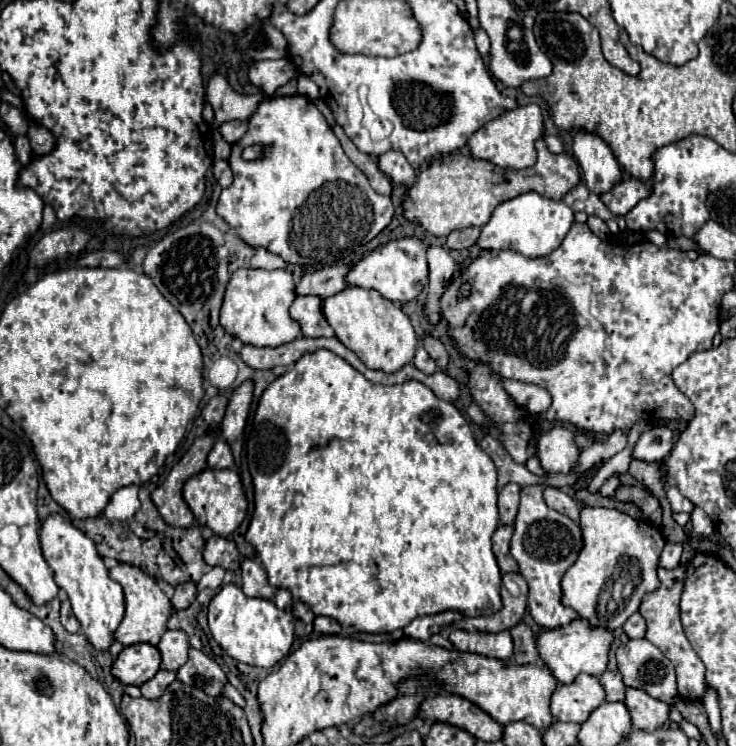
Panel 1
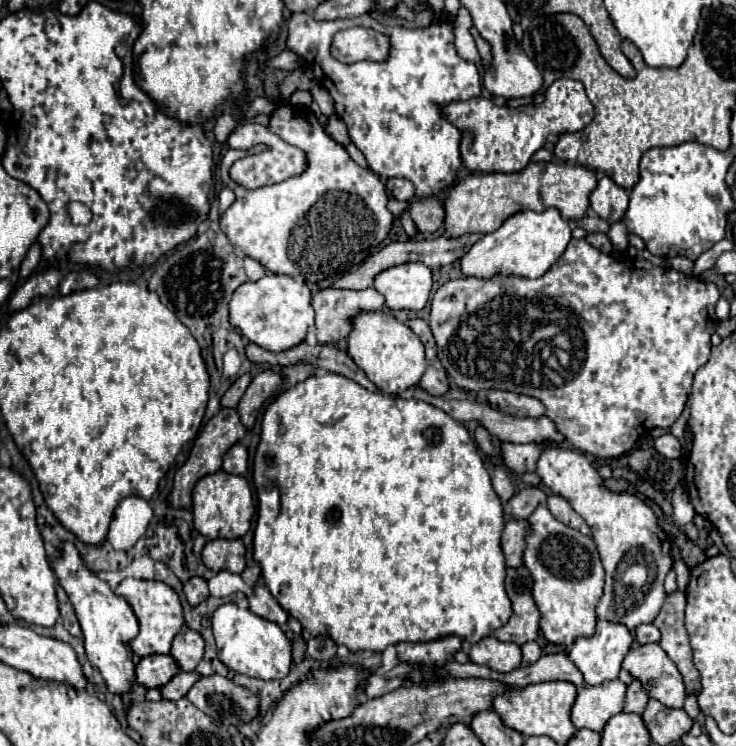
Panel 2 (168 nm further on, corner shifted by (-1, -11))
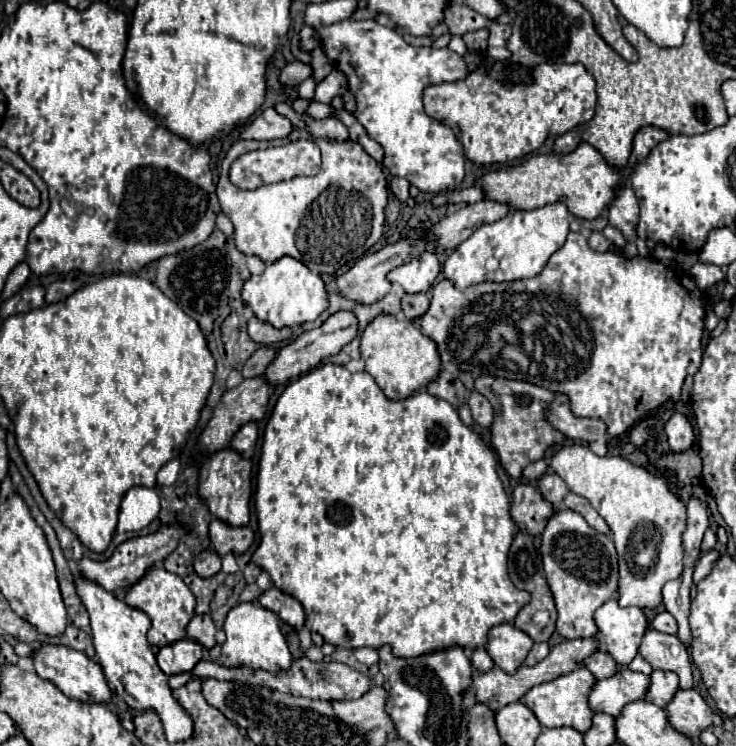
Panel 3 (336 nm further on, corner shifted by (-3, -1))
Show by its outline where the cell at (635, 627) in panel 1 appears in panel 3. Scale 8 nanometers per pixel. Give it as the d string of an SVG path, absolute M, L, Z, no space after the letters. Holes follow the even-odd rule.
M662 611L662 613L658 613L654 619L652 619L652 623L650 623L650 627L652 629L656 629L656 631L662 631L662 633L678 633L678 625L676 625L676 619L672 617L672 613L668 613L668 611Z

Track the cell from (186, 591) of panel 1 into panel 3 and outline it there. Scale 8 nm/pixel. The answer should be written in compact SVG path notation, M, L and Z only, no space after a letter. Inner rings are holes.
M204 549L198 555L194 555L194 569L200 577L212 577L220 571L222 559L214 549Z

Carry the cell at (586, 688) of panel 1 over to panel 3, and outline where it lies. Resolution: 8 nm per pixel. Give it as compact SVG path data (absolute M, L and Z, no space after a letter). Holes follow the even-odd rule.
M622 669L616 677L602 679L590 693L590 707L594 713L608 713L618 717L624 705L644 699L650 687L650 675Z

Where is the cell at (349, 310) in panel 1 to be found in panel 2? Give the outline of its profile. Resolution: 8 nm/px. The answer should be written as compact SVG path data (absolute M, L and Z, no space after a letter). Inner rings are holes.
M376 309L356 313L354 317L350 317L350 325L352 329L348 335L348 355L374 385L382 387L384 393L394 395L420 381L422 373L426 371L424 345L406 323L394 319L382 309Z

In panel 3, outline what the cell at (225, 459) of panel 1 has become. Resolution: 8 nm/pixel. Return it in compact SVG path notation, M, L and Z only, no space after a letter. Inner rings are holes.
M250 421L232 437L230 447L236 449L244 457L252 457L254 449L256 449L256 441L258 441L258 425L254 421Z

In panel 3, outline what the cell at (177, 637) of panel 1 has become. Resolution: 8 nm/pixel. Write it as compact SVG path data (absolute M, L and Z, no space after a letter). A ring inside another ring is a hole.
M196 615L188 623L188 637L204 645L204 649L212 649L216 645L216 625L210 615Z

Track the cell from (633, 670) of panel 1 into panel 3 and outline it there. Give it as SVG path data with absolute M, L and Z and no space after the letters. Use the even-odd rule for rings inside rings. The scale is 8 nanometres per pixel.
M650 629L642 639L640 653L652 665L652 669L678 673L680 689L692 689L692 663L688 647L676 635Z

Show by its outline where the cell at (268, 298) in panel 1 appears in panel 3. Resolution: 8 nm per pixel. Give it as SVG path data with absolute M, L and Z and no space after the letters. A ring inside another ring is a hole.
M284 255L282 259L270 263L262 275L250 277L244 283L242 299L252 307L256 317L268 321L270 325L276 325L278 329L314 321L328 307L328 291L322 277L312 273L304 263L290 255Z

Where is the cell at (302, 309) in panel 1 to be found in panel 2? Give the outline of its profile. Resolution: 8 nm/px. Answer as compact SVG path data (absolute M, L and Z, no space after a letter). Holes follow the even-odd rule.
M368 287L366 291L338 291L322 289L312 297L312 309L316 313L316 339L318 343L340 343L348 337L348 319L358 311L382 309L384 299L378 291Z

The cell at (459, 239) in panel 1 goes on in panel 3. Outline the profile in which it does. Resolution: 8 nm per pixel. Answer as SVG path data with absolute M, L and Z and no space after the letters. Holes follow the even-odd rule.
M478 201L472 205L464 205L462 209L448 213L442 221L432 225L430 233L436 235L438 239L438 249L436 251L446 251L446 249L456 249L464 239L468 239L478 227L486 223L500 221L510 213L508 203L498 203L498 201Z

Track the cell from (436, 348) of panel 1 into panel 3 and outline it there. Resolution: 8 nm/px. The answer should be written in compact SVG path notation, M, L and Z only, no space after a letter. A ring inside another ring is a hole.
M414 293L414 295L404 295L402 297L402 311L406 315L406 319L416 319L418 315L426 313L428 309L428 297L426 293Z

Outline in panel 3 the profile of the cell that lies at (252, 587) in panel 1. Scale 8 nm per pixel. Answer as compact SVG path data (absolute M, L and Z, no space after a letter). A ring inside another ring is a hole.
M272 587L268 591L262 593L262 597L258 599L262 607L272 609L272 613L276 613L284 623L292 625L296 631L304 625L306 615L304 615L304 607L290 595L282 593L280 589Z

